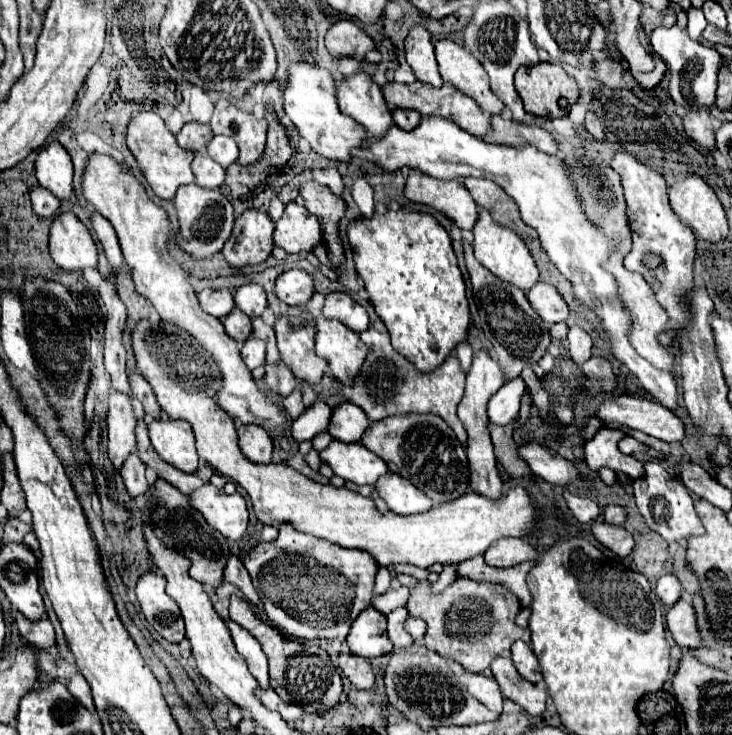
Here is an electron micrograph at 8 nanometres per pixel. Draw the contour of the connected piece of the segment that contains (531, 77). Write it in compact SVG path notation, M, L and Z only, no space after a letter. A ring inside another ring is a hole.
M538 63L534 67L520 67L516 71L516 91L524 101L524 109L538 117L564 117L568 107L578 99L578 85L572 75L564 71L562 65Z

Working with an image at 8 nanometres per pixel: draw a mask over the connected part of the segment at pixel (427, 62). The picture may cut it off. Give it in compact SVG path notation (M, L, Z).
M416 23L410 29L404 41L404 47L406 47L406 61L416 73L416 79L422 83L440 87L444 81L438 73L438 63L434 57L434 45L432 45L430 31L422 23Z

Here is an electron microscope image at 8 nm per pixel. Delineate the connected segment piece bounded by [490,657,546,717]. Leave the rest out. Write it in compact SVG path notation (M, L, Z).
M496 657L490 663L492 675L496 677L496 681L500 683L502 695L514 703L518 703L524 711L528 711L530 715L538 717L544 713L544 703L546 703L546 693L540 691L536 685L532 685L530 681L524 681L514 663L510 659L504 657Z

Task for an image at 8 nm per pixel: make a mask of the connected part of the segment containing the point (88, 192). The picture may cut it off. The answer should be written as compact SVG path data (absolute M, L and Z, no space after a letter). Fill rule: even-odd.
M92 155L88 159L84 179L84 197L86 201L98 211L102 217L106 217L122 247L122 255L126 259L126 265L132 271L132 279L136 285L136 291L146 297L162 321L174 323L182 331L190 333L216 361L220 373L222 373L222 389L216 395L216 403L234 419L238 419L244 425L260 425L266 431L276 431L276 441L280 443L282 451L290 453L292 451L292 437L286 431L286 415L280 405L274 401L268 401L268 397L256 387L256 381L246 369L238 343L230 339L224 331L224 325L220 319L204 313L198 305L196 293L192 285L188 283L188 271L180 267L180 263L170 255L168 251L168 241L172 235L172 225L166 215L166 211L158 205L152 203L152 199L146 195L142 183L134 179L130 173L124 173L122 165L114 161L110 155Z

